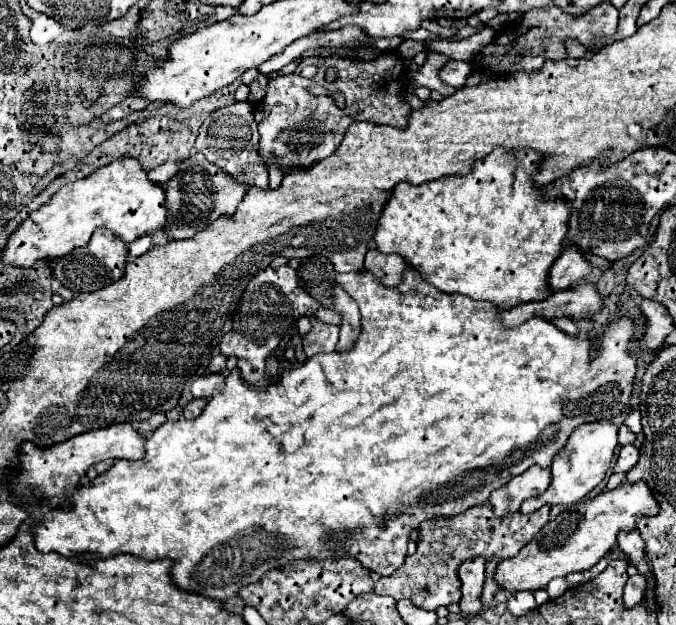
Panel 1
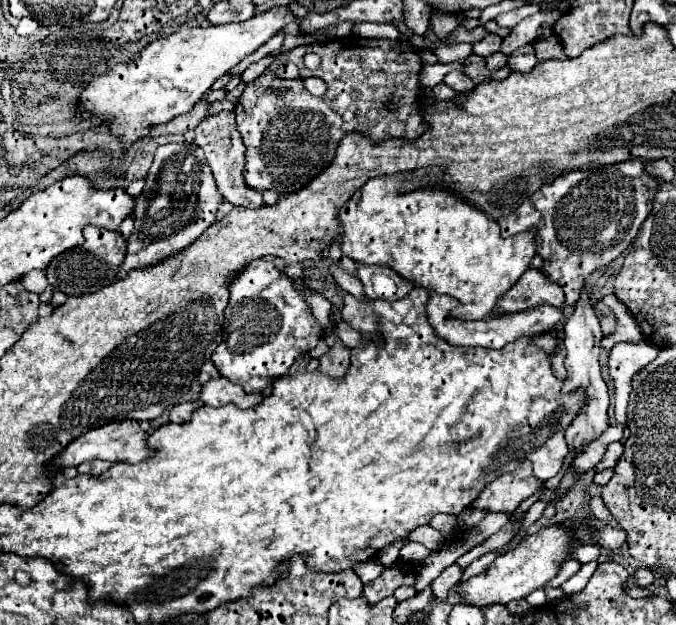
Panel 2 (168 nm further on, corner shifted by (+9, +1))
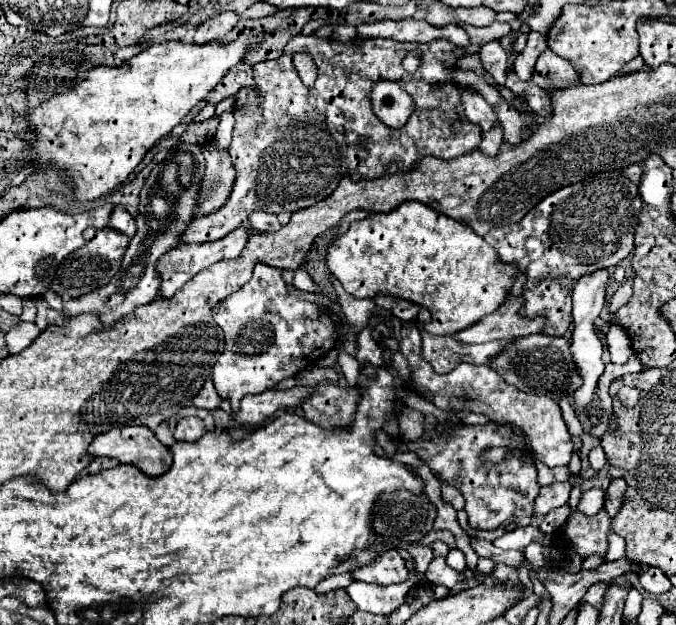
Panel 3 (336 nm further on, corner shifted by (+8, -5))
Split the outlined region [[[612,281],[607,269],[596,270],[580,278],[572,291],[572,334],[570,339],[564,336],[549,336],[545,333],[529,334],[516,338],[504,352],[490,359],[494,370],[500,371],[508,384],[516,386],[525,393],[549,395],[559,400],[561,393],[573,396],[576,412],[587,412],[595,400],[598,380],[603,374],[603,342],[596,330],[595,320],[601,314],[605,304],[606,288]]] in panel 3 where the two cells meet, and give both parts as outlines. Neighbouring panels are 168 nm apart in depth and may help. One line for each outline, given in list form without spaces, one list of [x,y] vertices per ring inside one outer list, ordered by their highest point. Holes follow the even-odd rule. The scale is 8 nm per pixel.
[[[607,269],[596,270],[591,274],[586,274],[580,278],[572,291],[572,334],[570,339],[570,352],[573,358],[576,370],[581,378],[581,386],[572,393],[573,407],[576,412],[587,412],[595,400],[598,390],[598,380],[603,374],[605,364],[603,364],[603,342],[601,341],[601,334],[596,330],[595,320],[601,314],[603,305],[605,304],[606,288],[612,281],[611,272]]]
[[[535,333],[516,338],[504,352],[490,359],[490,365],[494,370],[500,371],[505,382],[516,386],[519,390],[549,395],[556,400],[559,400],[561,393],[572,395],[582,383],[571,356],[570,343],[564,336]]]

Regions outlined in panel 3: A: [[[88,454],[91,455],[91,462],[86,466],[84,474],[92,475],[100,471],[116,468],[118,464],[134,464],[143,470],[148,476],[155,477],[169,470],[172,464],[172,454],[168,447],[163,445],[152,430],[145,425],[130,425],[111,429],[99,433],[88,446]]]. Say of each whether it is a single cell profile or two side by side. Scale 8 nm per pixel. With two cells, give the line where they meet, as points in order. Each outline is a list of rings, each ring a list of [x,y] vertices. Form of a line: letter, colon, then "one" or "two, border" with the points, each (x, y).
A: two, border (92, 457), (114, 457), (119, 462)

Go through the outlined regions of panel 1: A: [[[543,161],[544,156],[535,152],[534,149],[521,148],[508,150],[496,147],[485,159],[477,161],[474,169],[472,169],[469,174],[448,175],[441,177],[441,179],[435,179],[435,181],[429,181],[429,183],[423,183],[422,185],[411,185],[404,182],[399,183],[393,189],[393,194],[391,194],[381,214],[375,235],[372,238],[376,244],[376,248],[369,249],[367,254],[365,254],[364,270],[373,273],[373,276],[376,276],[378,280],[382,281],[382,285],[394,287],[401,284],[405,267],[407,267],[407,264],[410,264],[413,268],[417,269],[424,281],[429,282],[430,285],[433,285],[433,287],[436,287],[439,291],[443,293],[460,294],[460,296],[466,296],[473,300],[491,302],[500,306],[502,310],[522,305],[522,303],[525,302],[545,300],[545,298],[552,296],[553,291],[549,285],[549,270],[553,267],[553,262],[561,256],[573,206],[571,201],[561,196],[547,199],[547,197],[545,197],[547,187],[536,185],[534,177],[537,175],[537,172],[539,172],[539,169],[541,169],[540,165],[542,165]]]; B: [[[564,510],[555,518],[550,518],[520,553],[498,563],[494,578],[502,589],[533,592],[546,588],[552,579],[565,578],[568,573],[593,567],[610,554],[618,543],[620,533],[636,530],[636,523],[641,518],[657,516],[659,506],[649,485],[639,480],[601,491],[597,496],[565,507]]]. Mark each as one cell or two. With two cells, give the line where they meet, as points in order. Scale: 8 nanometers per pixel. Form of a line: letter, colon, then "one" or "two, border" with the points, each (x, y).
A: two, border (376, 248), (384, 253), (395, 252), (408, 263)
B: one

